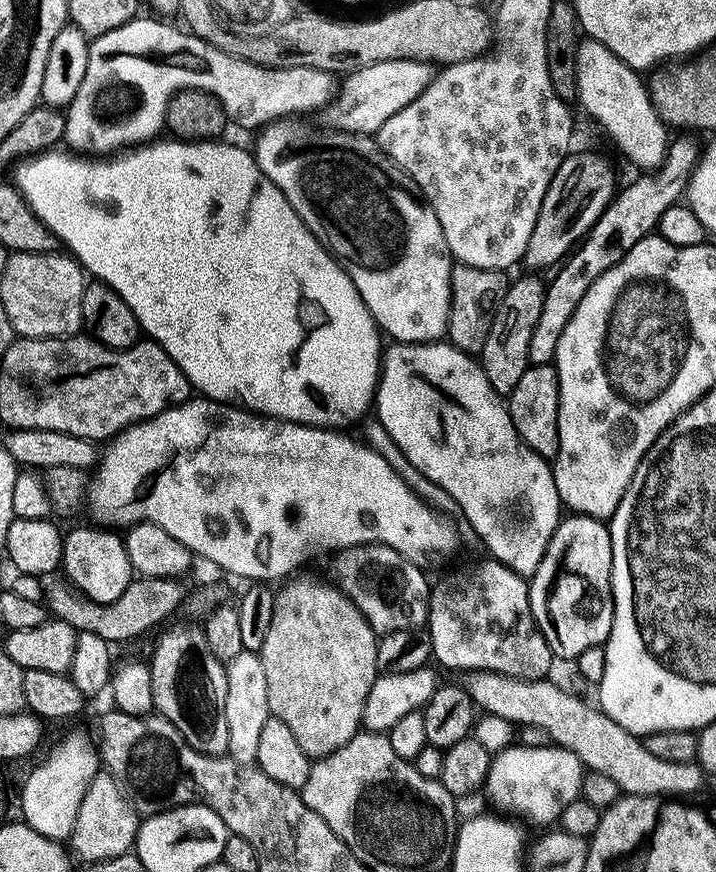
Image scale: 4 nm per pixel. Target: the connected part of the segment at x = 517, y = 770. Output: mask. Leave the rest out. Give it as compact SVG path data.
M517 743L515 747L504 748L493 755L486 793L488 792L489 798L500 807L497 809L501 813L511 814L529 825L555 825L562 810L566 810L570 802L581 799L580 791L584 785L586 771L584 764L578 754L553 743L546 746Z

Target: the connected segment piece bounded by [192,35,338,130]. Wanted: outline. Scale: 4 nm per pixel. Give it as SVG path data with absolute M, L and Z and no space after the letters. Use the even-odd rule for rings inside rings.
M192 35L192 90L214 94L225 113L244 128L256 130L284 118L284 100L288 100L288 108L296 109L298 114L323 109L331 104L338 88L337 81L332 81L335 80L333 73L317 68L276 66L273 72L268 72L264 67L263 63L251 64L249 60L227 56L222 50L210 46L210 42Z

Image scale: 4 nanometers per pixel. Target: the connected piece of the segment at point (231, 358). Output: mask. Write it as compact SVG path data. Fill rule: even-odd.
M179 138L157 139L113 155L111 158L81 158L71 151L47 150L21 159L15 165L14 185L37 218L64 244L77 264L89 277L110 285L134 310L143 335L161 344L186 374L193 389L209 400L239 405L261 416L274 416L295 424L309 424L315 428L347 429L347 424L369 415L376 399L376 385L380 383L382 367L382 333L370 314L362 294L354 286L350 274L310 234L308 227L294 214L294 206L286 202L282 190L266 178L256 165L255 155L236 144L220 144L219 139L189 142Z

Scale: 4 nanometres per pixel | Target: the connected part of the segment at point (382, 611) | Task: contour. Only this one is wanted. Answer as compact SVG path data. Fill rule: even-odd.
M359 544L343 549L344 556L344 584L342 590L358 606L358 610L366 618L366 622L375 630L377 637L394 634L394 630L410 630L424 628L428 623L428 593L430 580L427 580L425 569L414 562L410 562L398 550L385 544Z

